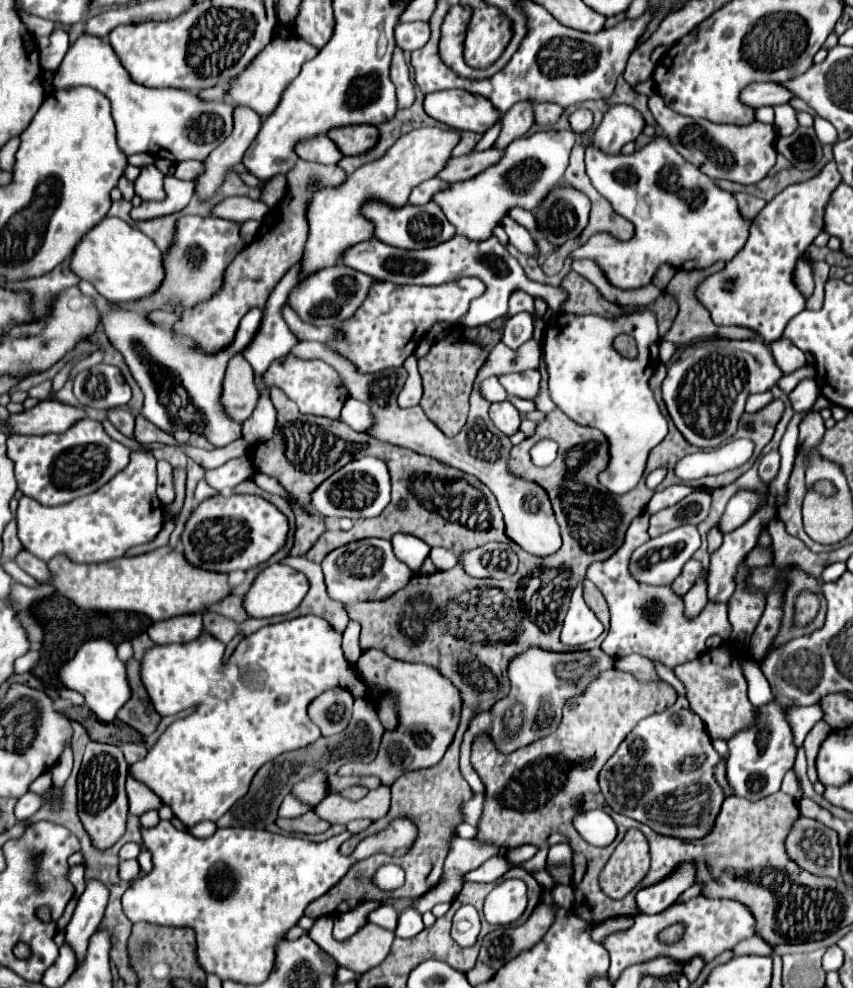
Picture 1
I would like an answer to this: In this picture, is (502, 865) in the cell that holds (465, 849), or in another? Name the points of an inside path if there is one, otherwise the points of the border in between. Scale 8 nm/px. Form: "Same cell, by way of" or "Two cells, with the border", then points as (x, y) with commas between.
Two cells, with the border (464, 882), (463, 878), (469, 871), (478, 869), (483, 863), (485, 863), (485, 861), (488, 861), (491, 857), (495, 857), (495, 855), (502, 853)

